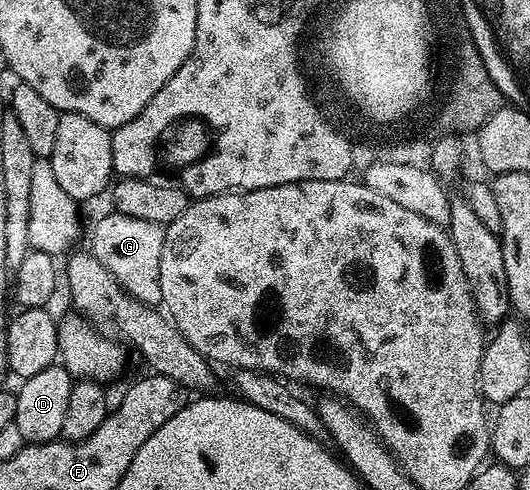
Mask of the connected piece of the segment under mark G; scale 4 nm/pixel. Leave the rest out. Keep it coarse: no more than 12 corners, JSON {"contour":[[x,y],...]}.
{"contour":[[116,211],[89,251],[126,293],[162,306],[165,228]]}

